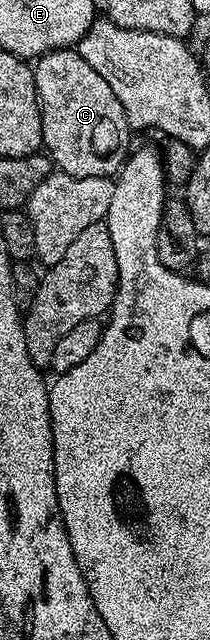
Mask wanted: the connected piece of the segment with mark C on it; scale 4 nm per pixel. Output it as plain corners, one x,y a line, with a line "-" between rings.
74,48
43,54
33,67
42,110
42,144
51,163
61,173
77,178
117,175
131,153
132,131
108,80

